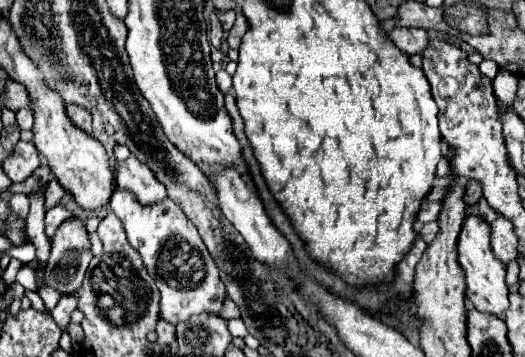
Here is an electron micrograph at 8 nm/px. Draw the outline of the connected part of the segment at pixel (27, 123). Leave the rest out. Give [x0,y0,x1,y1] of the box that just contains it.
[16,108,34,130]

